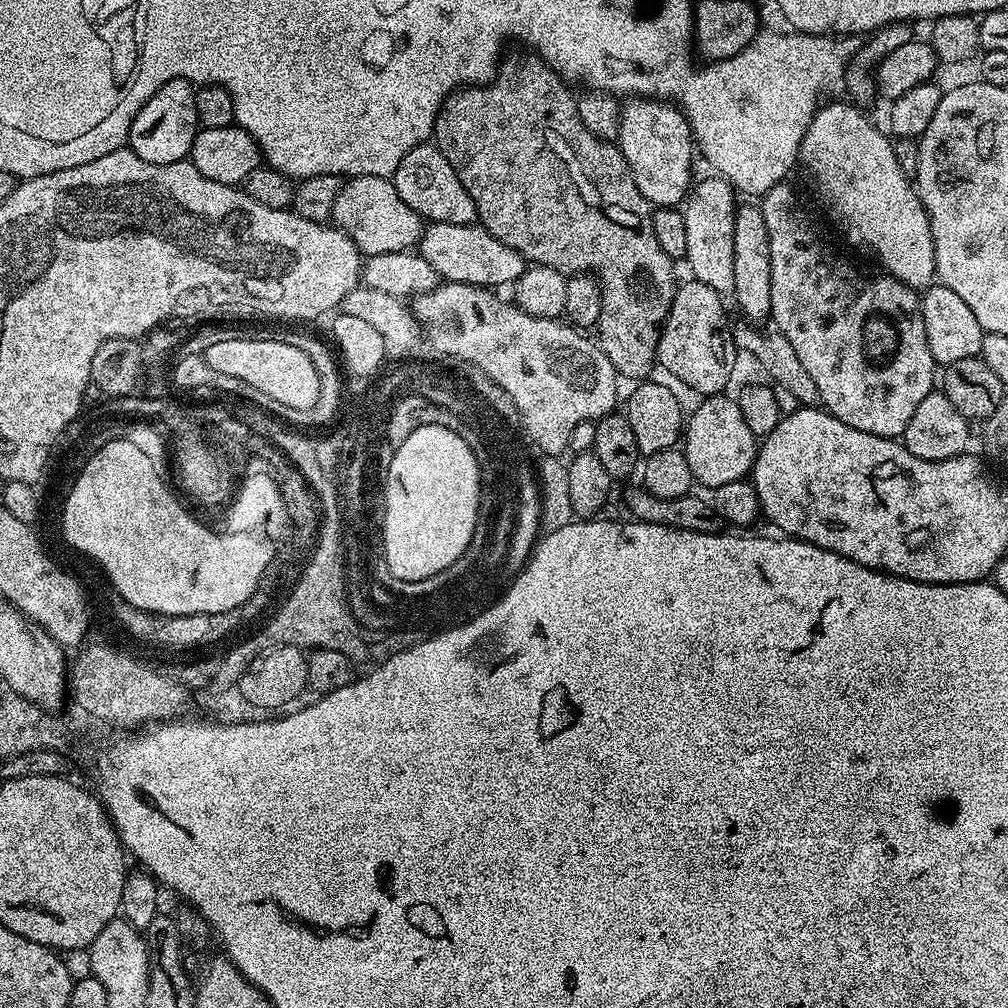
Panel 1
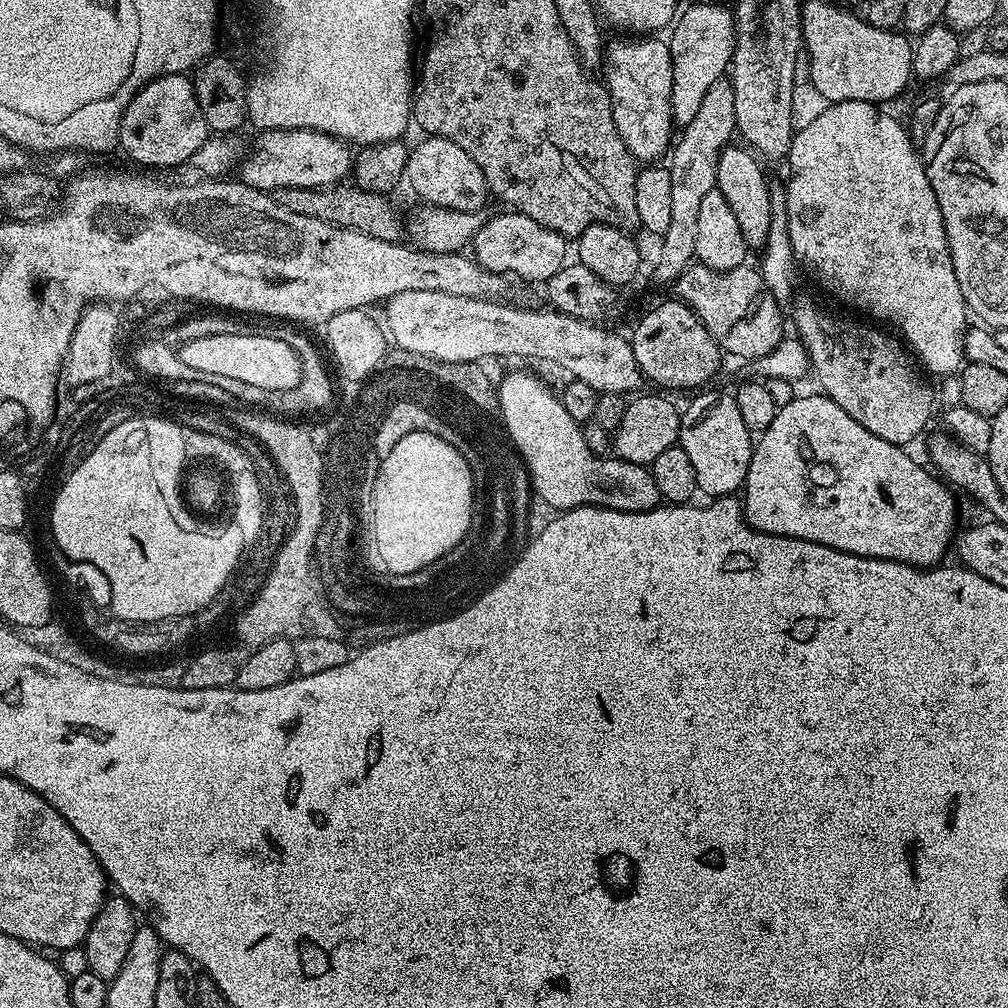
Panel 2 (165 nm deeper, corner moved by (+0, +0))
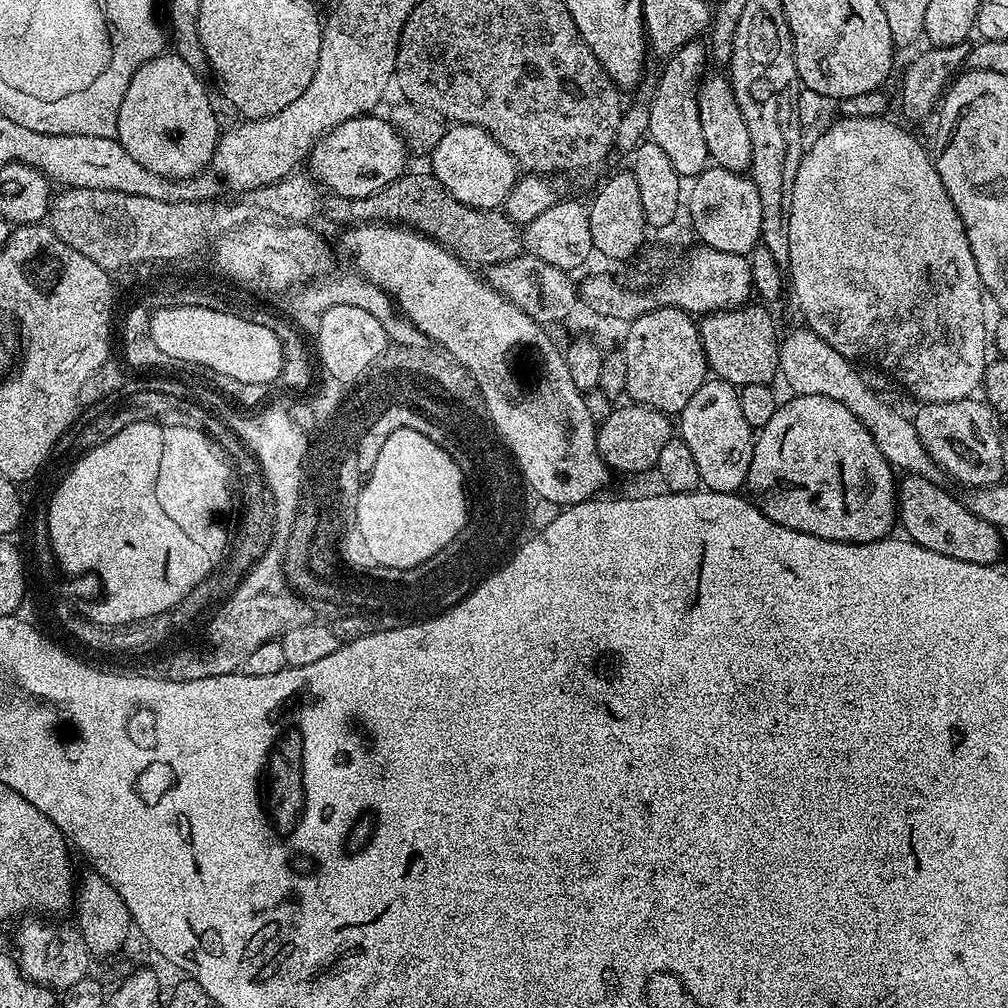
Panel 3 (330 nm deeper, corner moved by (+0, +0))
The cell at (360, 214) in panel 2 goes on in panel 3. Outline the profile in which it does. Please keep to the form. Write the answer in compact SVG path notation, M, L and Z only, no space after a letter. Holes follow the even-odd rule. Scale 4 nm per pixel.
M427 171L411 172L398 177L395 182L387 184L367 198L351 200L345 196L336 196L336 204L329 208L327 205L326 216L328 212L329 218L339 226L390 224L410 228L421 236L429 236L469 266L497 264L521 255L521 229L507 214L500 210L467 208L466 205L459 204L435 176Z

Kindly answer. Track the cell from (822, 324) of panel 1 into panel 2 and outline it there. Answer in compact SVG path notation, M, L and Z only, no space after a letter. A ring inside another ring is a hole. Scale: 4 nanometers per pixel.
M797 295L790 305L790 311L791 327L792 324L796 327L795 335L805 348L811 371L814 374L816 371L816 376L824 387L821 388L823 395L838 402L838 406L842 406L842 410L846 410L846 414L850 414L850 418L858 422L858 426L866 426L870 434L878 434L878 438L891 444L908 446L911 440L925 435L924 427L932 416L932 410L934 411L933 389L924 385L924 380L920 377L921 369L914 363L909 349L895 335L887 336L886 333L879 332L884 330L871 323L868 325L859 324L856 320L839 320L826 309L819 308L808 296Z

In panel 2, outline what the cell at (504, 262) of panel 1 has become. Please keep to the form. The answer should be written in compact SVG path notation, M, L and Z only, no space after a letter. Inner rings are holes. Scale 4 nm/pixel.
M504 210L501 216L489 215L485 219L472 240L470 252L477 264L491 272L503 272L520 280L547 282L564 267L564 255L570 252L570 244L560 233L542 226L534 218L526 218L526 214L521 212Z

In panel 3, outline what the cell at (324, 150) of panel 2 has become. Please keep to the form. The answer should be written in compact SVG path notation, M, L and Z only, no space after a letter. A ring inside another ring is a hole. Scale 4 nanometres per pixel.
M369 114L350 118L327 132L312 147L312 154L306 164L307 167L312 167L311 175L327 191L329 188L332 194L353 200L367 198L405 175L409 167L408 159L410 153L404 143L404 137L397 132L396 127L383 115Z

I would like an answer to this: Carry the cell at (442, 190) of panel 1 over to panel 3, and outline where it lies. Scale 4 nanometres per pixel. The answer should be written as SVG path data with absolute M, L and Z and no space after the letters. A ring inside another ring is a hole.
M473 124L445 127L442 142L434 146L430 160L431 175L442 182L442 186L446 186L459 204L467 208L499 209L518 181L518 165L513 156L489 132Z

